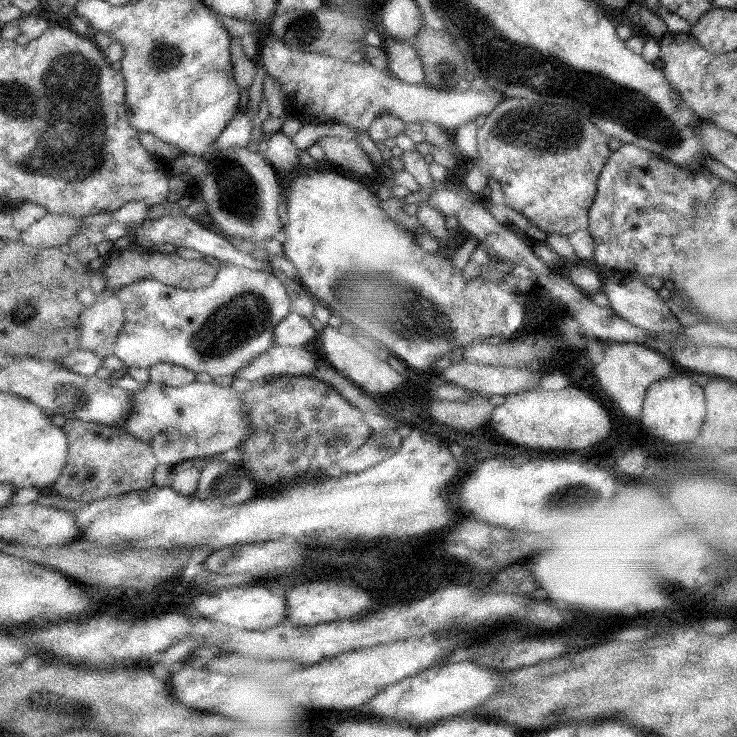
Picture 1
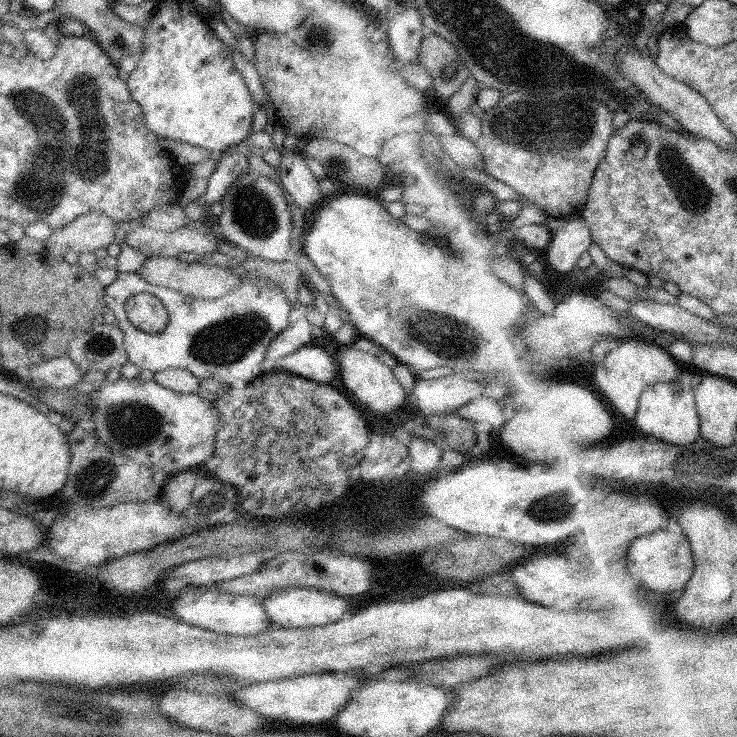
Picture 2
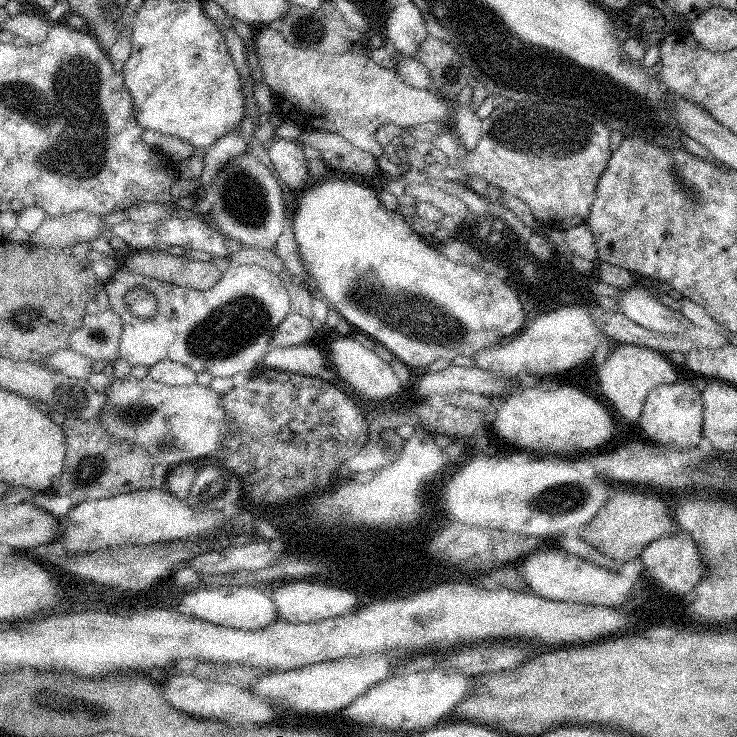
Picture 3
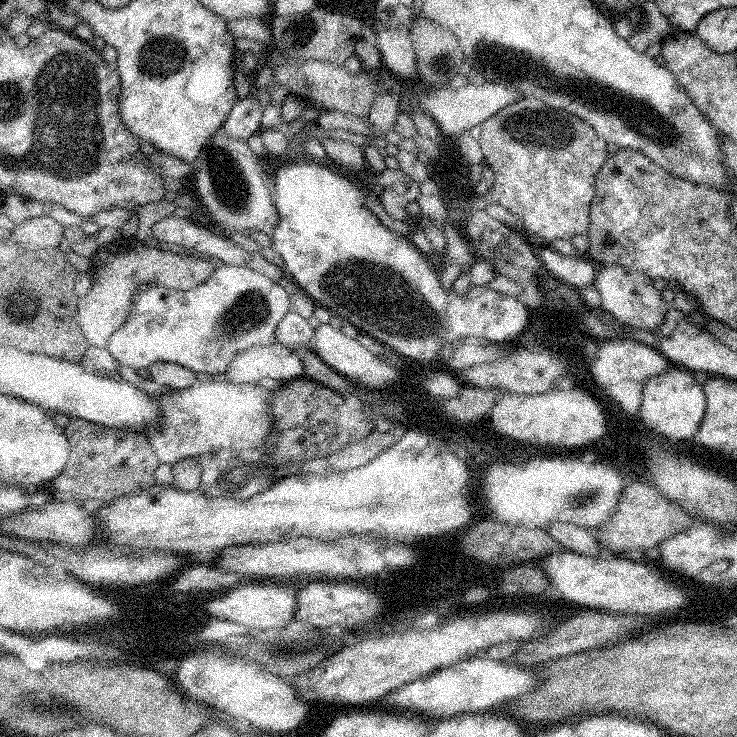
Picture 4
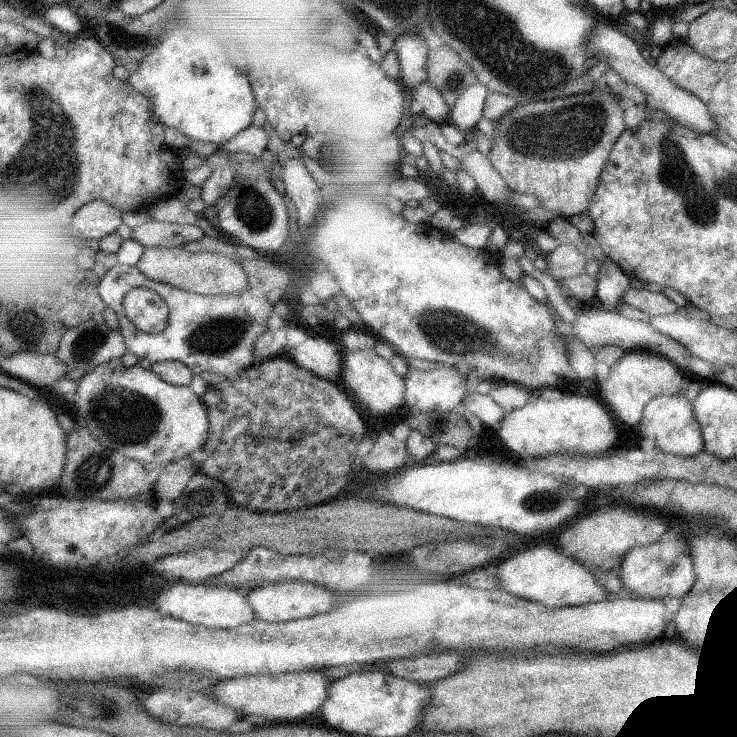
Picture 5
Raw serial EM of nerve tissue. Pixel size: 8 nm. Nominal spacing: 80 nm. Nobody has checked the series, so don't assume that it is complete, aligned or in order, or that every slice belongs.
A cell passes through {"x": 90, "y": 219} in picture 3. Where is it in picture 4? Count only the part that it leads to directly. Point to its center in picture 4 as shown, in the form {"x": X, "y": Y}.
{"x": 33, "y": 235}

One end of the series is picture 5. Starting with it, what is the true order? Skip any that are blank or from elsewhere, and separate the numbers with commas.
5, 2, 3, 1, 4

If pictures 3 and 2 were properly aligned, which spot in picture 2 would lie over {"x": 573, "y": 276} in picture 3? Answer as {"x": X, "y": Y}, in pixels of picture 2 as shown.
{"x": 569, "y": 269}

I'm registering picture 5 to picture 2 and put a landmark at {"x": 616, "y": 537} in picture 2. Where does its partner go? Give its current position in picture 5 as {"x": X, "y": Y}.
{"x": 621, "y": 544}

